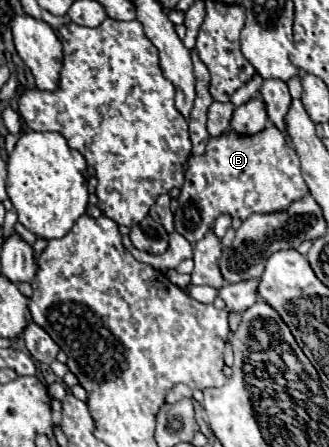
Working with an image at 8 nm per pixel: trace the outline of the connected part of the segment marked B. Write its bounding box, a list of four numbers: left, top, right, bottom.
[175,123,309,243]

